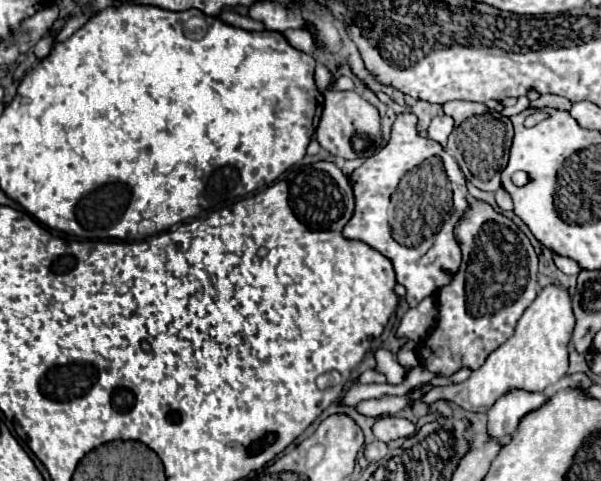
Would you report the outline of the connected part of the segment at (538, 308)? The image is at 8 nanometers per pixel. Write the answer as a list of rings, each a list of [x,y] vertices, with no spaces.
[[[548,285],[538,293],[532,305],[518,319],[516,333],[492,351],[484,365],[472,371],[470,379],[456,385],[434,387],[420,397],[422,403],[434,403],[438,399],[450,399],[452,403],[464,407],[466,411],[484,411],[490,409],[502,395],[512,389],[524,389],[530,393],[544,391],[548,385],[554,385],[568,371],[568,351],[570,337],[574,329],[574,313],[570,305],[568,291],[558,285]]]

